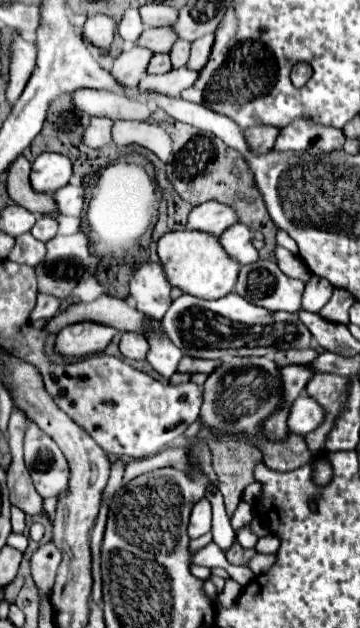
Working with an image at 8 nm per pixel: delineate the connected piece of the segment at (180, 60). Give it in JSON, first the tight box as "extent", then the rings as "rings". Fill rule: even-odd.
{"extent":[170,40,190,68],"rings":[[[178,40],[178,44],[174,44],[174,48],[170,50],[170,56],[172,56],[172,66],[174,68],[186,66],[188,58],[190,58],[190,42]]]}

